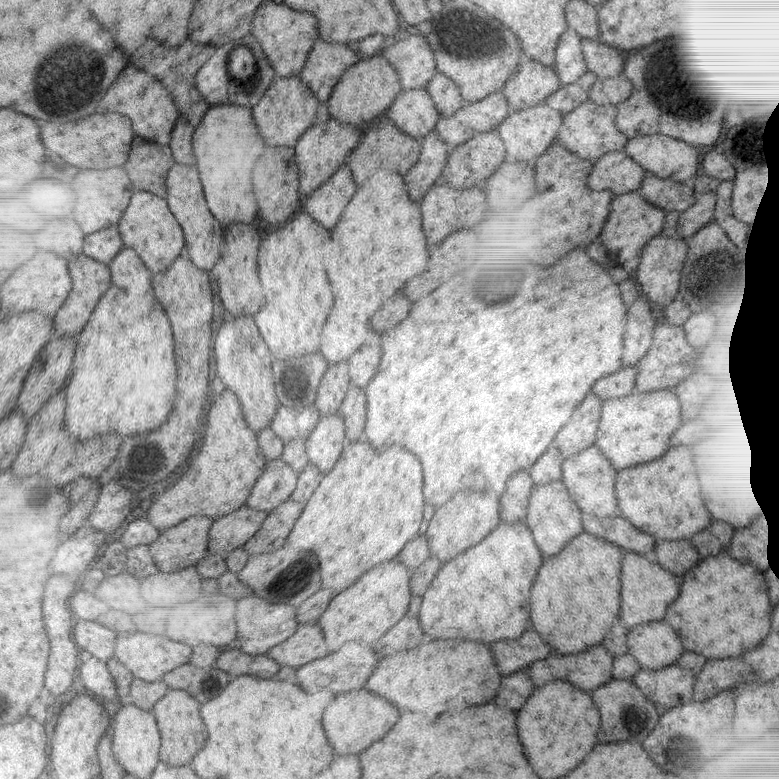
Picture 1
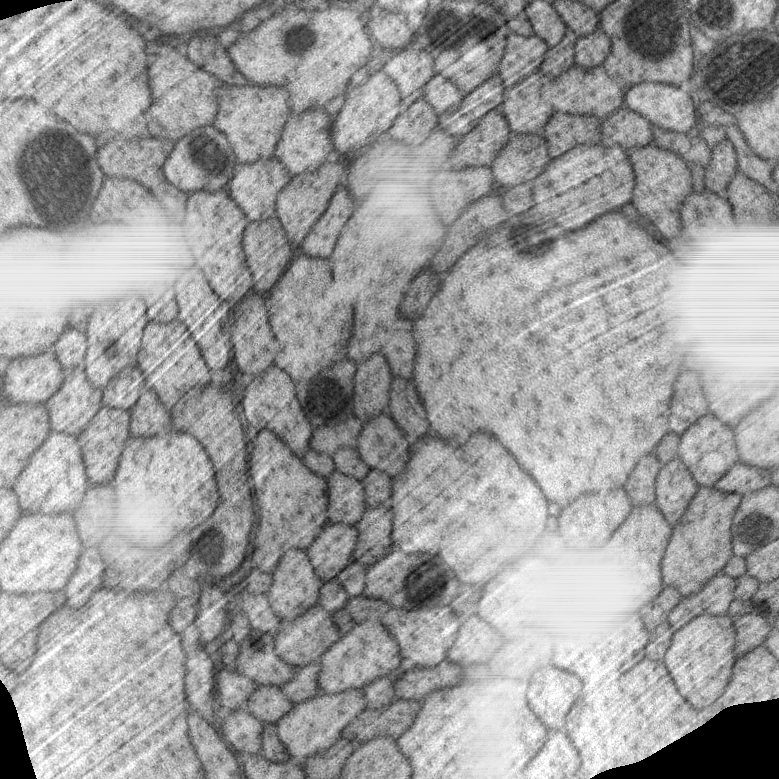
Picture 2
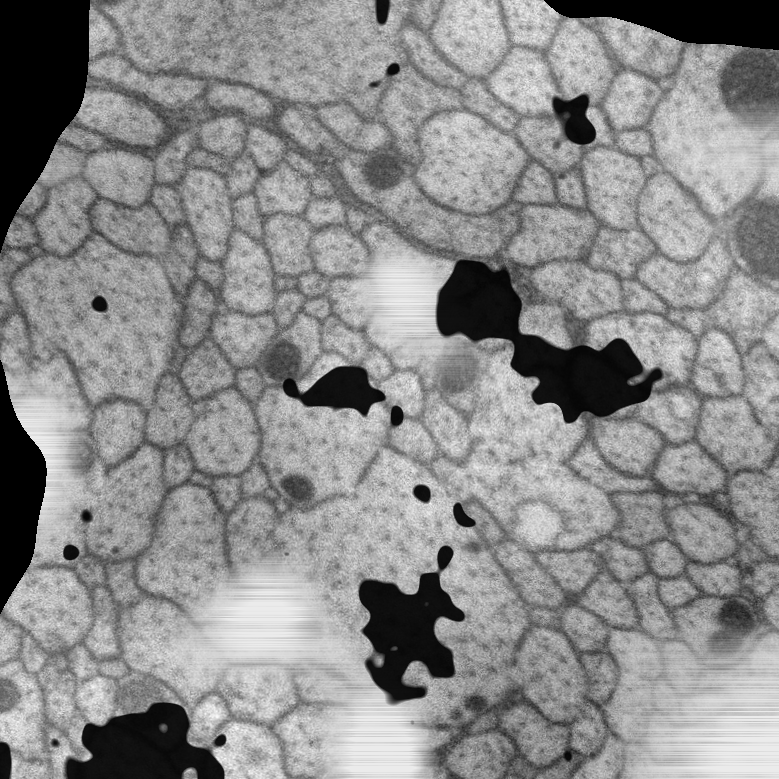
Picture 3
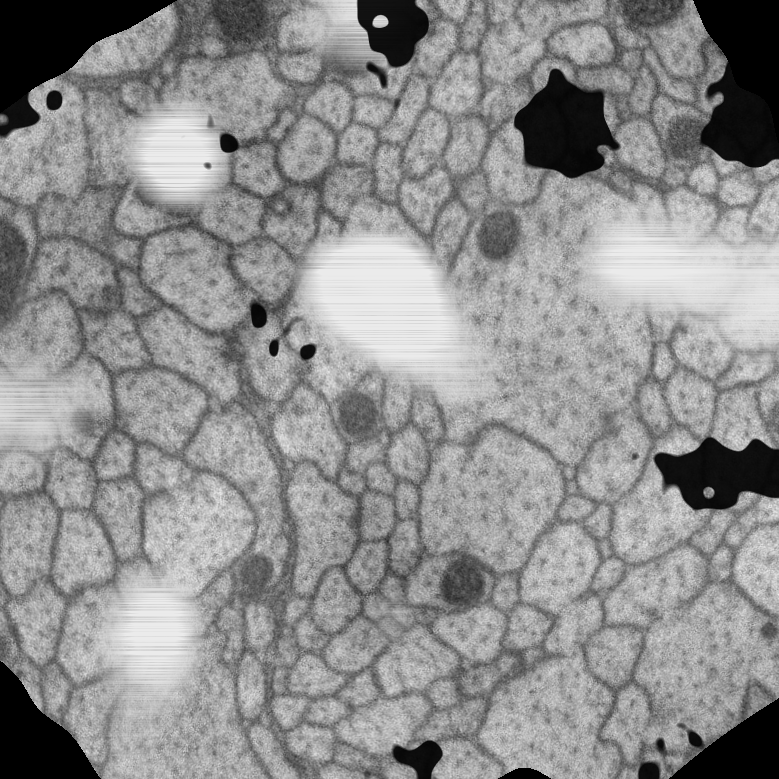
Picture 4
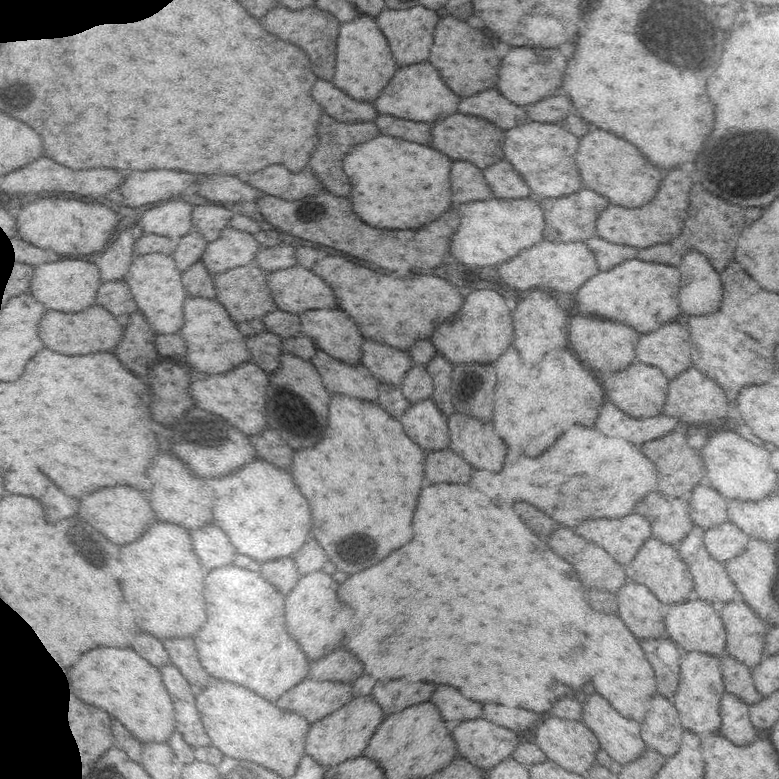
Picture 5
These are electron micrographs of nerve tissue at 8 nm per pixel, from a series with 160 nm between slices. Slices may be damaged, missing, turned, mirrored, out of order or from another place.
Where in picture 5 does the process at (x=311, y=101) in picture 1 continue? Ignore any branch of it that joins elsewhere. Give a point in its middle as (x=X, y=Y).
(x=668, y=348)

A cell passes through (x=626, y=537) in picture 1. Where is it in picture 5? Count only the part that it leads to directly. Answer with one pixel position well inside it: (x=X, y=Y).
(x=308, y=776)

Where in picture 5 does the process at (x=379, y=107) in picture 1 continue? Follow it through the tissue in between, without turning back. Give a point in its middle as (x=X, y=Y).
(x=738, y=468)

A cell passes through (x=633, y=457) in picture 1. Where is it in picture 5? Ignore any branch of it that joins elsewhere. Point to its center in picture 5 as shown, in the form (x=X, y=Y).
(x=414, y=746)

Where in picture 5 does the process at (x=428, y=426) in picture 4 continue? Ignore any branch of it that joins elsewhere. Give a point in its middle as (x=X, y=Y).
(x=446, y=467)

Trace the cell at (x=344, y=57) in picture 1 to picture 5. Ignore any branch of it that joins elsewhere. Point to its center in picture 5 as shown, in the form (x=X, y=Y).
(x=694, y=398)

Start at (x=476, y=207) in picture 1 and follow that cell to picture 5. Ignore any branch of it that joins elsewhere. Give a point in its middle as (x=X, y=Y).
(x=623, y=537)

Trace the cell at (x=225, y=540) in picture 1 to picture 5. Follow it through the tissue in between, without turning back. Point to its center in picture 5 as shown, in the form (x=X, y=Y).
(x=332, y=331)

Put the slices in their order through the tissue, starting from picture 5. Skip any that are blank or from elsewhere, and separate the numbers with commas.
5, 3, 2, 4, 1

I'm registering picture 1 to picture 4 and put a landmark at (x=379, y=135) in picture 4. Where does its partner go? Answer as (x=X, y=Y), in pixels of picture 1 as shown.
(x=442, y=117)

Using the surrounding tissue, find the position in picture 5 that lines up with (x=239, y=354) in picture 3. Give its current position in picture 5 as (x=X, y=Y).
(x=234, y=417)

